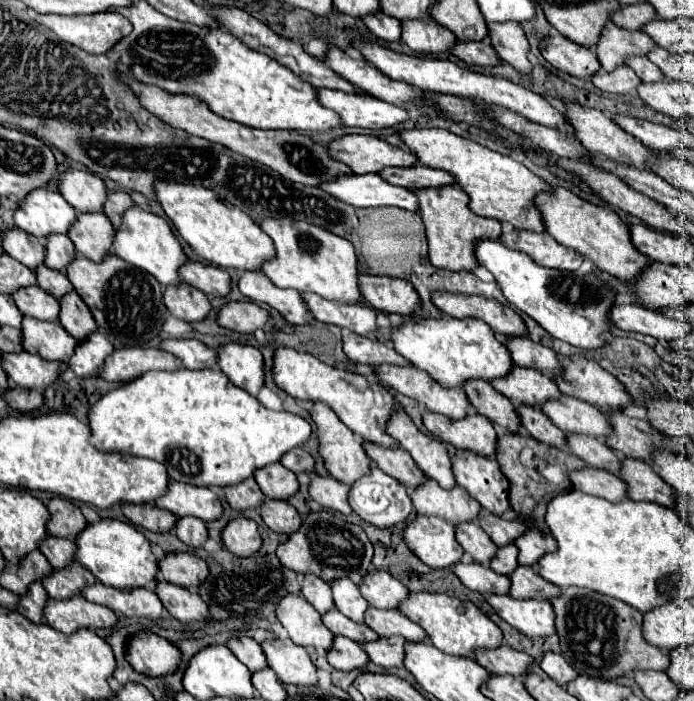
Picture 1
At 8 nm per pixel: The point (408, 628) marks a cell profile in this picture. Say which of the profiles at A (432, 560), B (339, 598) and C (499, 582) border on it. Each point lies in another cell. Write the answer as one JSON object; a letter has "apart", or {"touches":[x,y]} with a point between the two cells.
{"A":"apart","B":{"touches":[364,613]},"C":"apart"}

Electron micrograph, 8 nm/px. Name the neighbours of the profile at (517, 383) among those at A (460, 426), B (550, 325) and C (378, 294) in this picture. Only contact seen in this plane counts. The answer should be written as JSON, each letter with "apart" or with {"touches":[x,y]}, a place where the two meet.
{"A":"apart","B":"apart","C":"apart"}

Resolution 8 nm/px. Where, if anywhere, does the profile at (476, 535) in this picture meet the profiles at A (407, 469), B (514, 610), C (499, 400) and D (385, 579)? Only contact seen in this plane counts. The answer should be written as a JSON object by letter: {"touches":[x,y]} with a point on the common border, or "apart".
{"A":"apart","B":"apart","C":"apart","D":"apart"}

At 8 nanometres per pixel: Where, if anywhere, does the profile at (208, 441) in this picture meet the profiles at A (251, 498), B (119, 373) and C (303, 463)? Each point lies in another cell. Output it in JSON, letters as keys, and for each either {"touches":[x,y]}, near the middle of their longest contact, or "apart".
{"A":{"touches":[237,482]},"B":{"touches":[150,370]},"C":{"touches":[289,450]}}

